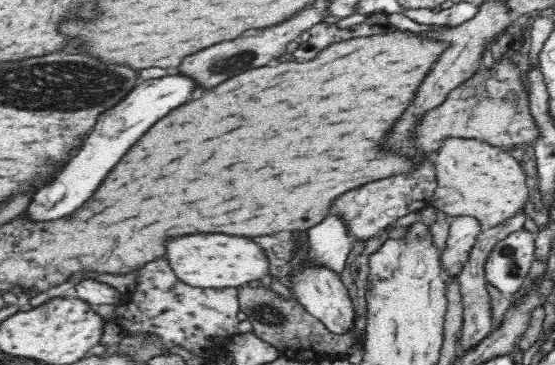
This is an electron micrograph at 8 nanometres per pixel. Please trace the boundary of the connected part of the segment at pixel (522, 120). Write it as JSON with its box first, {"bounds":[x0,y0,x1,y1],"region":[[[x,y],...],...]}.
{"bounds":[415,57,539,153],"region":[[[507,57],[495,63],[495,67],[487,73],[481,69],[479,75],[463,83],[463,87],[453,89],[441,107],[423,117],[415,129],[415,147],[419,147],[423,153],[431,153],[441,147],[445,137],[479,139],[505,151],[509,151],[513,145],[525,147],[527,143],[533,143],[539,131],[529,113],[529,99],[519,79],[517,65],[511,67]]]}

